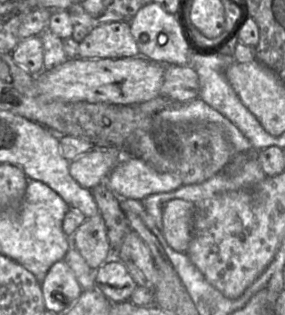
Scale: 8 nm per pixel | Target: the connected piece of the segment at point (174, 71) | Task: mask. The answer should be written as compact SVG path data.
M165 66L161 95L173 102L186 102L199 98L199 92L199 78L192 67Z

